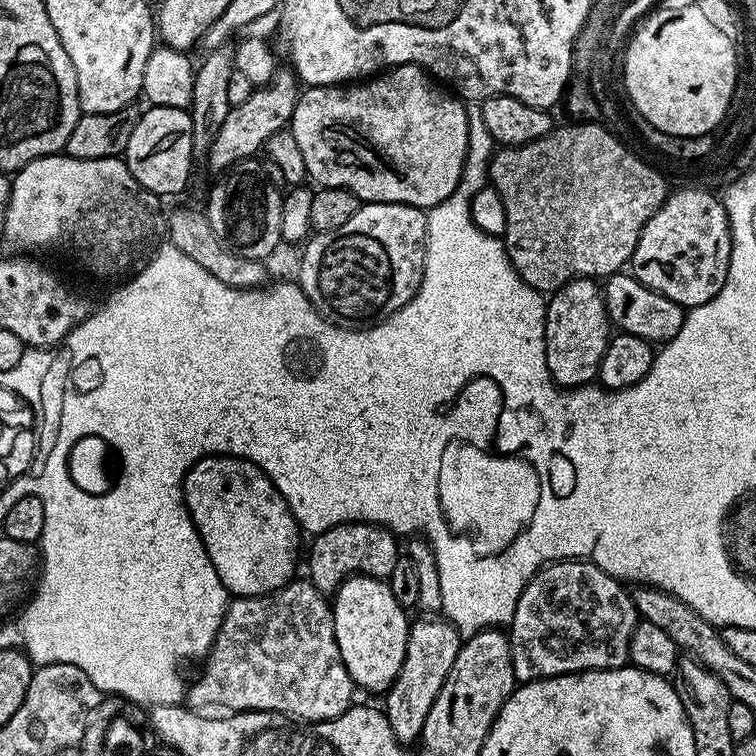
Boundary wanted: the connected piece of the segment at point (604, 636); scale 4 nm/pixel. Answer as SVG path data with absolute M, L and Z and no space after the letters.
M586 560L549 562L534 578L530 578L530 582L522 590L507 633L512 647L512 665L516 679L527 682L575 672L625 667L629 663L630 634L634 634L637 622L638 613L632 593L616 577L606 574L596 564L590 564Z

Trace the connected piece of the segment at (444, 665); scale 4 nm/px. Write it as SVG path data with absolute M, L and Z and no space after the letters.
M443 618L422 619L426 620L413 619L411 621L406 642L406 658L402 662L402 670L398 670L394 682L388 687L388 691L383 697L384 704L382 703L382 711L388 717L390 730L394 730L394 738L398 738L405 746L419 741L422 726L426 726L426 714L430 714L430 706L434 706L434 698L438 698L438 690L442 690L442 682L446 682L446 674L450 674L450 666L454 666L454 658L462 643L462 634L449 620Z

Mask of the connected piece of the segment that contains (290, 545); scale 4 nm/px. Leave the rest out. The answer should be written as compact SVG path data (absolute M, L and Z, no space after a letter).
M227 454L202 457L184 476L184 500L185 505L188 507L189 516L193 520L193 524L204 543L206 554L210 554L210 562L214 562L214 570L218 570L218 578L222 578L224 589L226 589L229 594L236 598L242 596L271 596L275 594L278 589L284 588L292 583L294 577L297 575L296 559L298 559L299 556L301 559L302 556L302 544L300 548L302 529L292 516L290 506L286 506L286 498L282 498L282 494L278 494L274 482L270 482L268 475L258 466L254 466L251 459L243 456L229 456Z

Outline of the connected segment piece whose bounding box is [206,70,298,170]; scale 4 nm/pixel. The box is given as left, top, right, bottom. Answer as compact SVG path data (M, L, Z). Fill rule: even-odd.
M278 70L271 82L253 87L250 98L241 104L233 104L230 114L226 114L226 122L222 122L222 130L218 130L218 138L214 138L210 146L206 163L212 168L227 170L242 160L253 159L257 155L255 152L259 148L261 151L269 138L291 125L297 99L298 81L291 70Z

